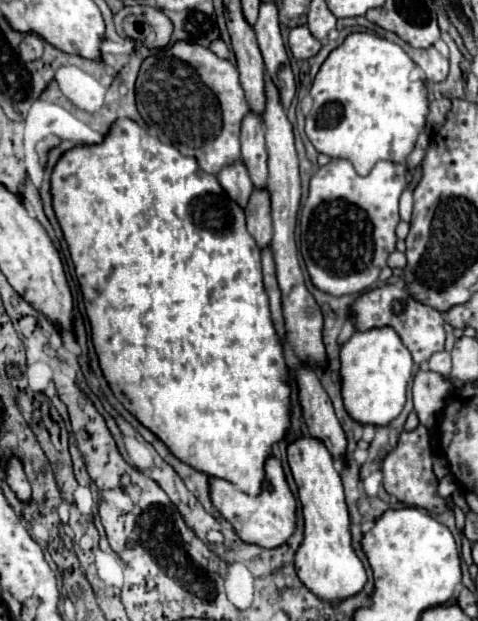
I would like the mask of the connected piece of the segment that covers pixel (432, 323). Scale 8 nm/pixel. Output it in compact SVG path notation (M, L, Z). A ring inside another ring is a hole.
M385 284L359 296L353 304L353 316L357 318L357 330L369 330L379 326L395 328L395 332L401 336L405 348L411 352L417 364L425 364L431 358L431 354L445 348L445 330L441 314L431 306L413 300L409 294L405 294L403 288L395 284Z

